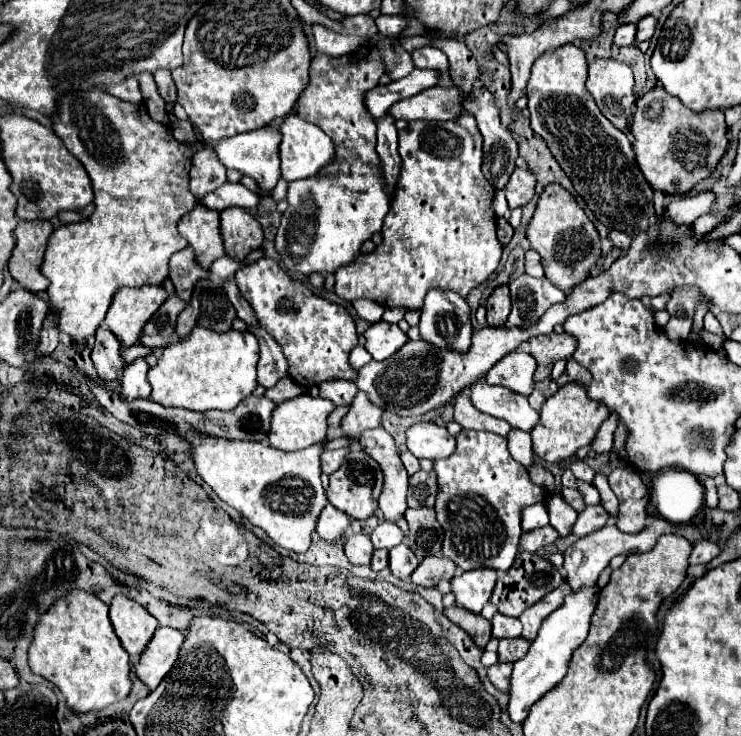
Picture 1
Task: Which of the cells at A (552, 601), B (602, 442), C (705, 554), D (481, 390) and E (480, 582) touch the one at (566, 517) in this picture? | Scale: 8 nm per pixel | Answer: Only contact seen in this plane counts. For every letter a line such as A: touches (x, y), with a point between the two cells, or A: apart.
A: apart
B: apart
C: apart
D: apart
E: apart

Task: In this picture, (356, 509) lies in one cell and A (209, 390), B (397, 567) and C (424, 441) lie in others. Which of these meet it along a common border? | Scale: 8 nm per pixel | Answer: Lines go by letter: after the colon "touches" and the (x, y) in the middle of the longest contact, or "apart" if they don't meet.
A: apart
B: apart
C: apart

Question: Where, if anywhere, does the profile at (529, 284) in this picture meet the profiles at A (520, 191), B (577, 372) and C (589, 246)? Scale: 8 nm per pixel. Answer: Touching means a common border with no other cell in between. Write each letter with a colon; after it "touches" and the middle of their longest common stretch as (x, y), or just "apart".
A: apart
B: apart
C: touches (555, 285)

